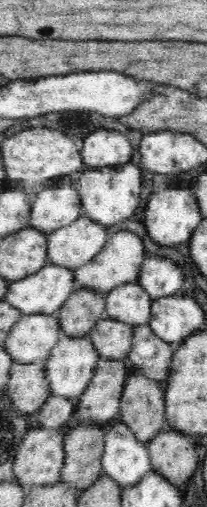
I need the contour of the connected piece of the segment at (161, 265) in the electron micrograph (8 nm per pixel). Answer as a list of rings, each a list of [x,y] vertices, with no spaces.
[[[149,255],[136,281],[149,292],[151,298],[159,299],[177,293],[185,283],[185,275],[183,275],[183,269],[171,259]]]

